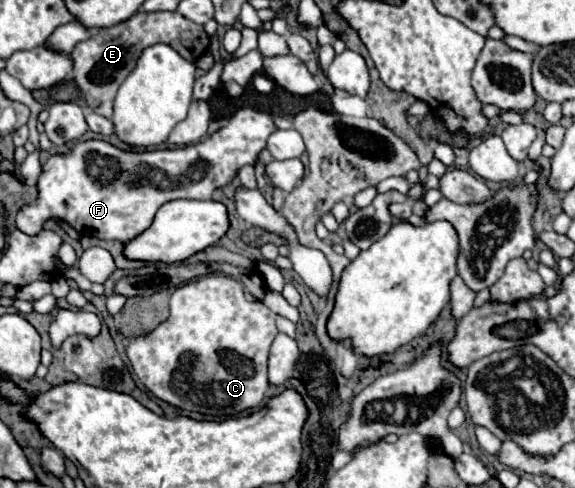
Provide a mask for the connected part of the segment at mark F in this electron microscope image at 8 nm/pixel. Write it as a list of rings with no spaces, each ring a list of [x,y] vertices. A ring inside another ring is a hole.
[[[244,107],[234,113],[224,129],[198,145],[132,153],[98,139],[78,141],[66,155],[52,155],[42,165],[38,201],[20,209],[16,225],[26,235],[38,235],[48,219],[62,219],[80,235],[130,241],[148,229],[164,203],[174,199],[208,201],[214,189],[232,181],[240,165],[256,163],[258,153],[266,147],[266,139],[274,131],[270,113]]]

